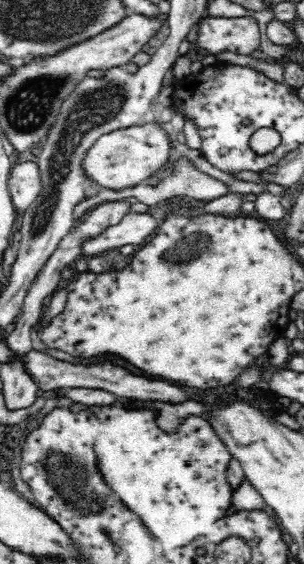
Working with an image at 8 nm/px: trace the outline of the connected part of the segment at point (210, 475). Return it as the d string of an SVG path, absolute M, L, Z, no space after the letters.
M92 406L90 411L100 420L100 430L92 447L96 454L96 468L108 488L143 521L153 537L170 547L188 545L233 510L230 505L233 487L226 478L231 453L208 419L190 416L173 434L166 434L158 428L156 414L143 408L126 410L114 406Z

